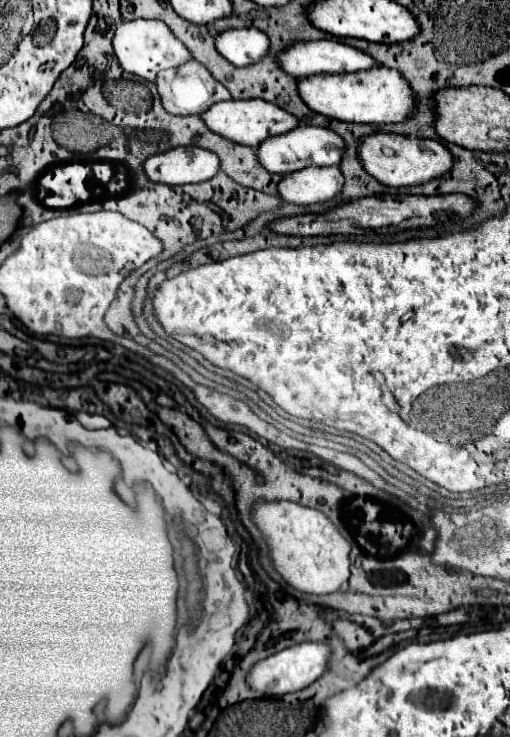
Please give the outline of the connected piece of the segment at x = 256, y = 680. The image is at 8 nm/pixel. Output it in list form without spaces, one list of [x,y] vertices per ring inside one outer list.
[[[301,643],[301,645],[287,647],[271,657],[265,657],[263,661],[255,663],[253,669],[247,673],[247,685],[253,691],[267,693],[267,695],[285,695],[285,693],[305,689],[307,685],[311,685],[325,673],[329,653],[331,653],[331,649],[325,643]]]

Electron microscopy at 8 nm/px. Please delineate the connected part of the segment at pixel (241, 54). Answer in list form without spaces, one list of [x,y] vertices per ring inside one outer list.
[[[255,27],[227,29],[215,35],[217,51],[237,67],[247,67],[263,59],[269,51],[269,39],[263,31]]]

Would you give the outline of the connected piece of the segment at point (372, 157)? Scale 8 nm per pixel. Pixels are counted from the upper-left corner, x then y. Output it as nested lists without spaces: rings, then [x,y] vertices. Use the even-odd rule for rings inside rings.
[[[383,131],[371,133],[361,139],[361,143],[357,147],[357,157],[369,175],[373,175],[377,181],[381,181],[389,187],[405,187],[405,185],[425,183],[433,177],[443,175],[453,165],[451,153],[439,141],[405,137],[405,135],[383,133]]]

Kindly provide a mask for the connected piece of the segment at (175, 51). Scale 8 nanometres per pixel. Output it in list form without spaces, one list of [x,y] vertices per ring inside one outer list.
[[[149,19],[121,21],[115,29],[111,43],[113,43],[113,51],[117,55],[121,69],[125,69],[127,73],[139,75],[147,81],[155,81],[155,77],[161,69],[179,67],[181,63],[191,59],[189,49],[177,37],[173,37],[171,29],[163,21],[149,21]]]

